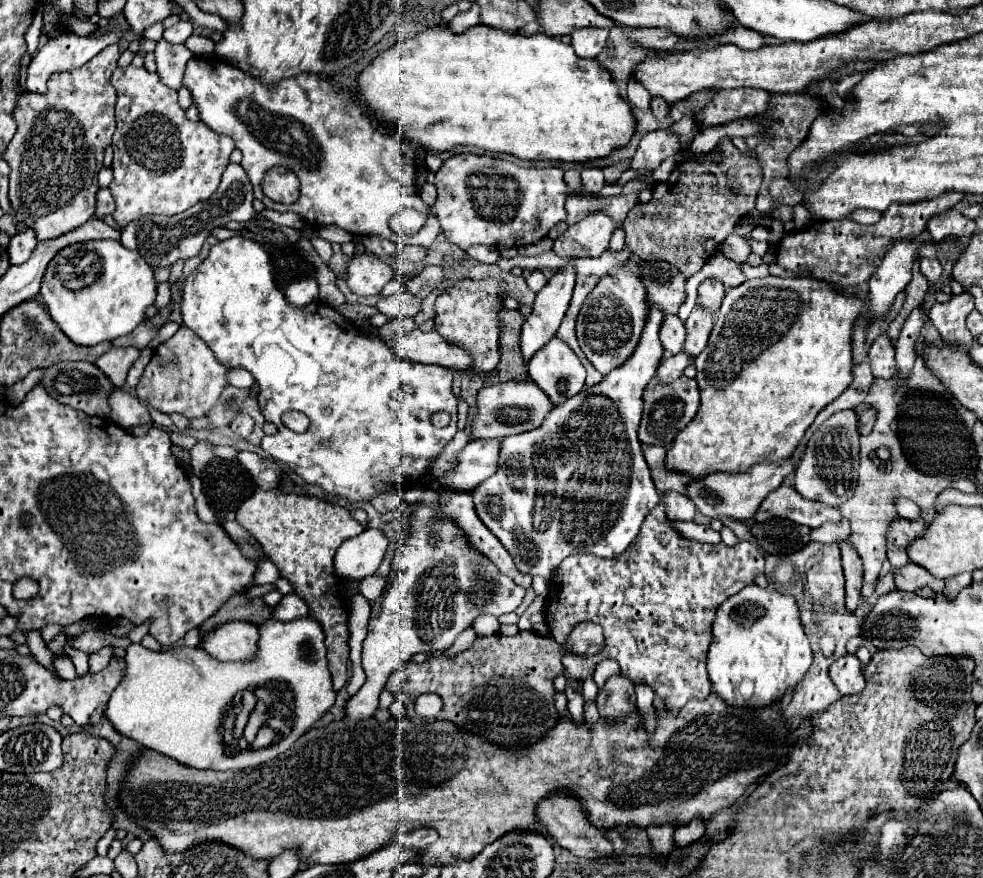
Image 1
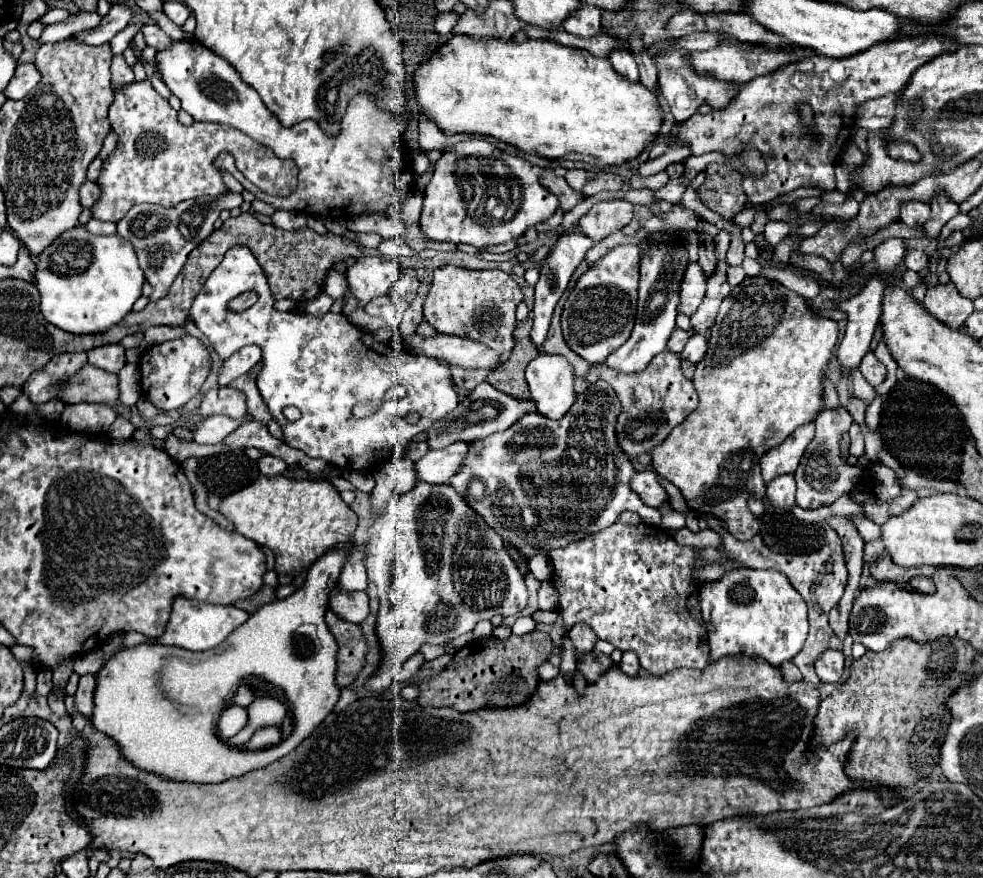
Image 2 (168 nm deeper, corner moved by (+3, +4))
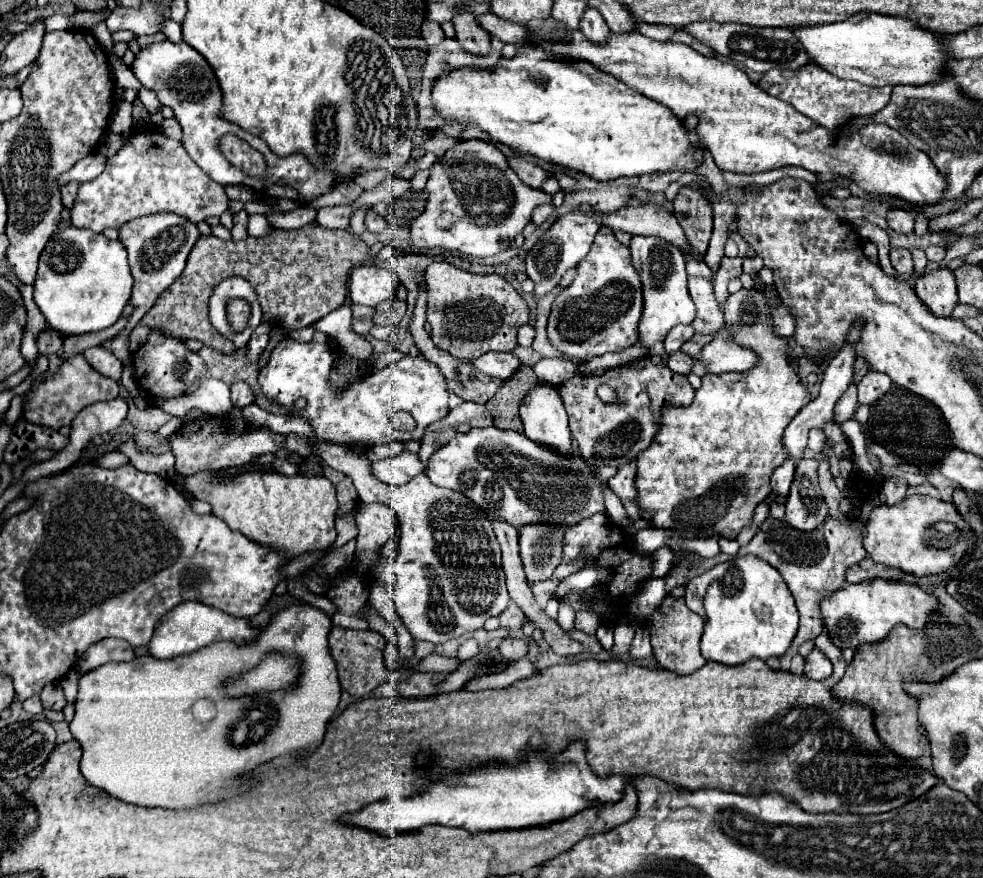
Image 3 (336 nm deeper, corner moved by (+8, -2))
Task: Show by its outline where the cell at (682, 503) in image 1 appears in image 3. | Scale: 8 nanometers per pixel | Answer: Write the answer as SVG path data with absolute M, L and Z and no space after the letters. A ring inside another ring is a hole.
M636 462L626 464L624 468L620 468L618 474L608 480L608 486L622 500L636 500L638 490L636 490L634 480L636 480Z

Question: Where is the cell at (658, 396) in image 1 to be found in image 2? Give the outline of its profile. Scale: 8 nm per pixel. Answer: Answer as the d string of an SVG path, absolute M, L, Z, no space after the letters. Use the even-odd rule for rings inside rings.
M669 350L657 354L649 362L649 366L637 374L625 374L605 364L595 364L593 370L589 370L589 378L585 380L589 384L605 380L609 386L613 386L621 402L621 414L615 424L617 444L621 446L621 450L625 450L625 454L629 454L629 458L635 458L643 452L651 452L653 446L659 446L667 438L667 434L677 424L681 424L697 406L695 386L681 372L681 356Z

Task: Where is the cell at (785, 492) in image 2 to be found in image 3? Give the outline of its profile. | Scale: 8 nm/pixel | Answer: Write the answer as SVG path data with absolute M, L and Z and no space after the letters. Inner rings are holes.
M784 460L784 464L780 464L780 466L774 470L770 484L772 484L772 492L774 492L778 498L786 498L786 496L788 496L788 488L790 488L794 470L796 470L796 464L792 464L792 460Z

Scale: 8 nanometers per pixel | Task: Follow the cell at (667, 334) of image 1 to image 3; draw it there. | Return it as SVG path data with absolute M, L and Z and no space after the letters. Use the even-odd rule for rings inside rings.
M682 350L668 354L666 362L668 362L668 368L672 368L672 372L680 372L680 374L688 374L692 368L692 358Z

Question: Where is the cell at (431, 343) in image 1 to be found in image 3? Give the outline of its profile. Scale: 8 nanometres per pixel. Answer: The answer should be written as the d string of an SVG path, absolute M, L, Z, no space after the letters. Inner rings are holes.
M486 352L480 358L470 360L470 364L488 376L506 380L520 366L520 360L512 352Z

